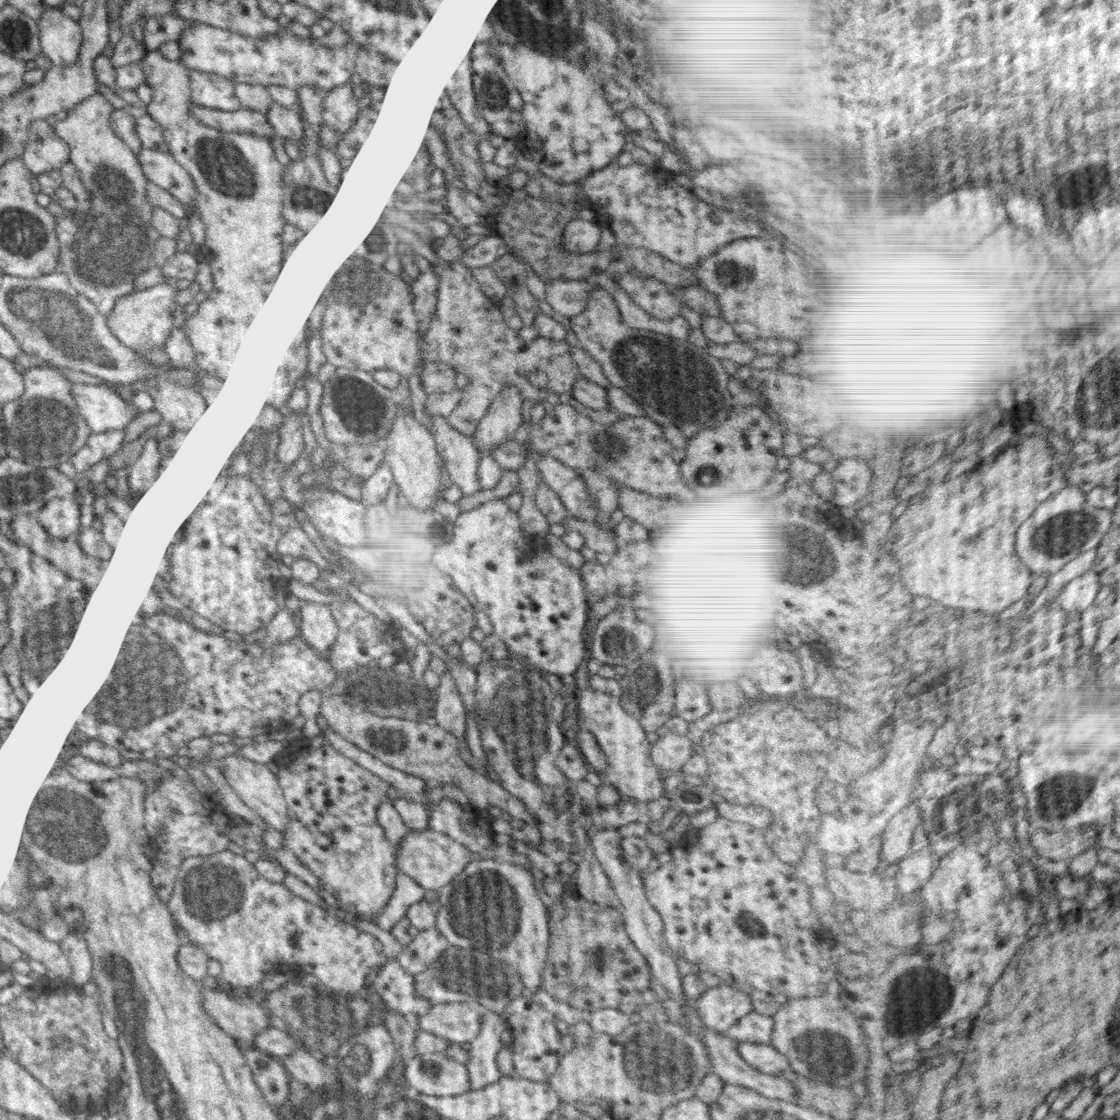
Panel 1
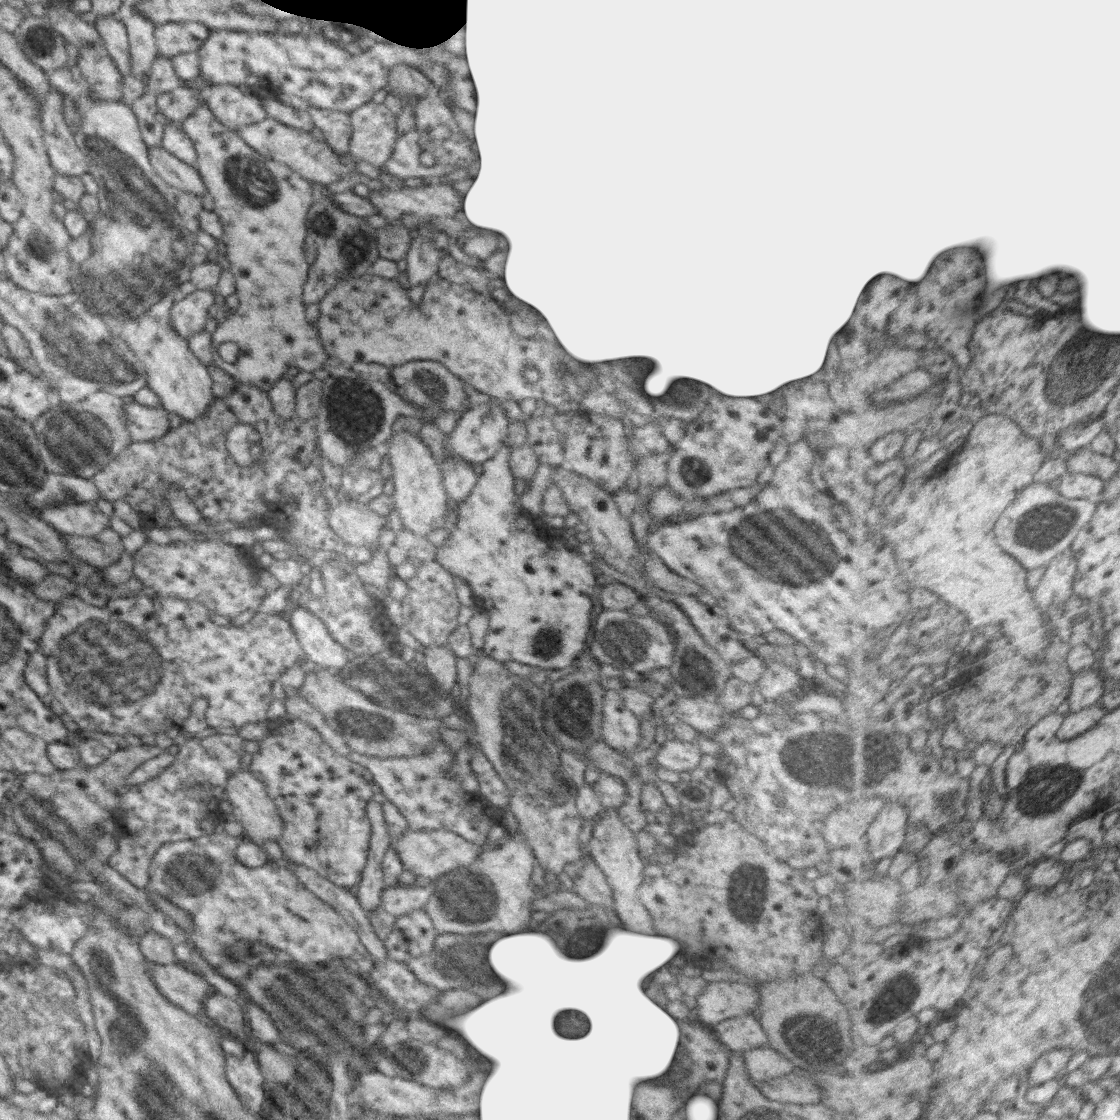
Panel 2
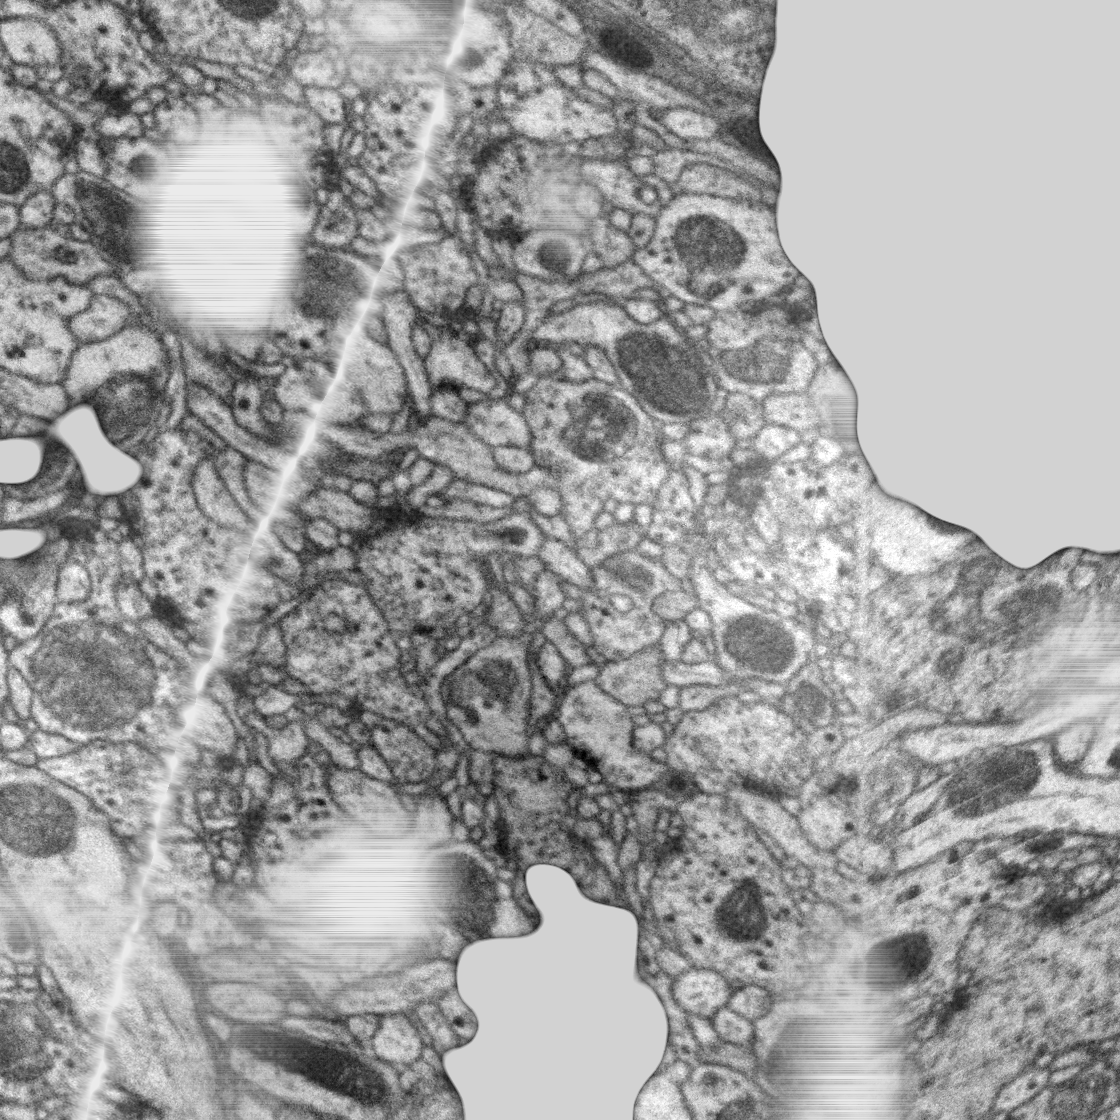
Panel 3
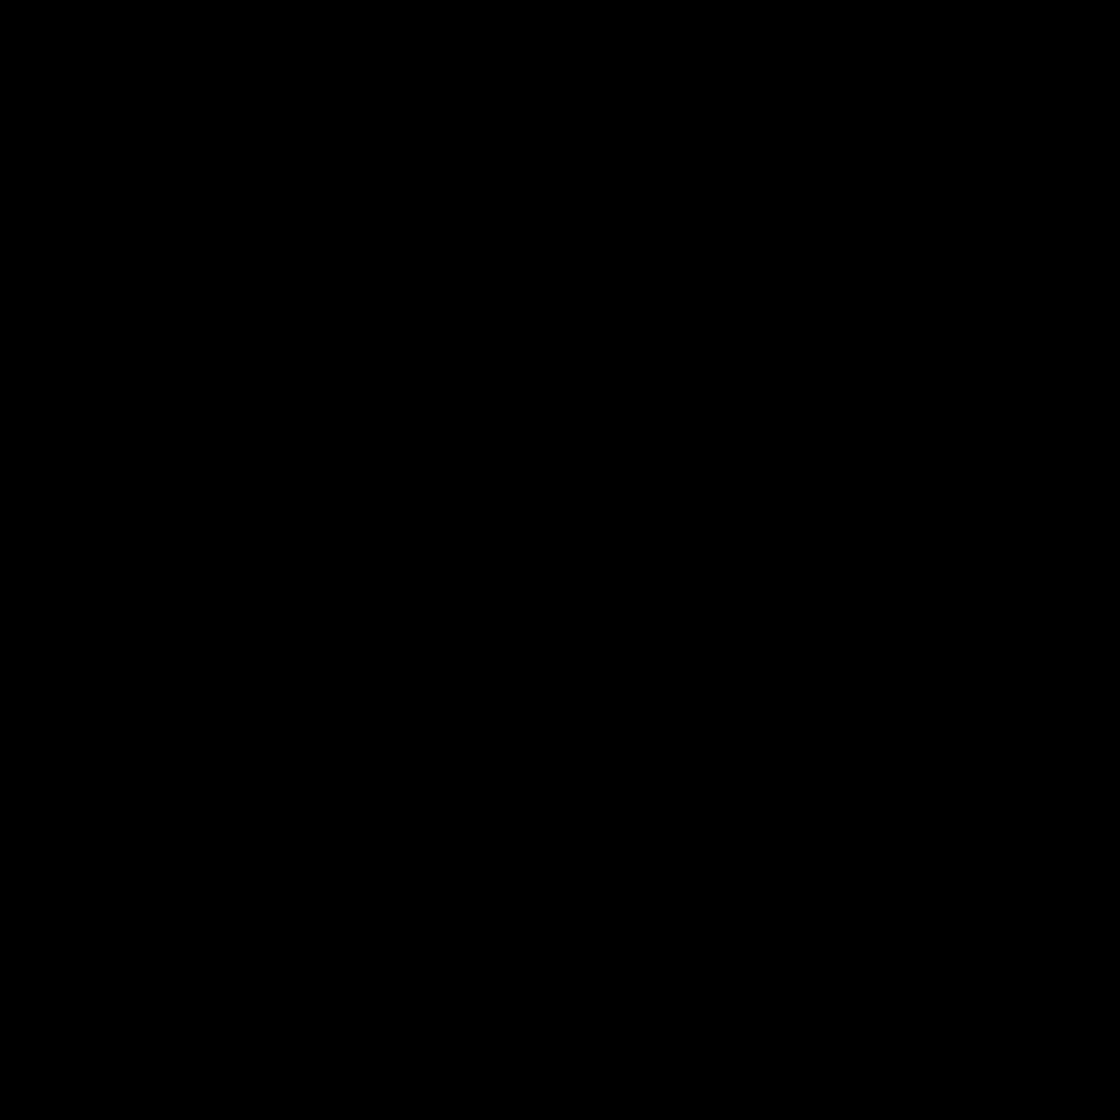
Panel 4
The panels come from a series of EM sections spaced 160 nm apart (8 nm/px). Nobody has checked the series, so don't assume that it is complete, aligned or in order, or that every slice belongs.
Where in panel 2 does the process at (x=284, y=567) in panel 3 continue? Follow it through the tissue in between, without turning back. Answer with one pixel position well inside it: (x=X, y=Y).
(x=312, y=632)

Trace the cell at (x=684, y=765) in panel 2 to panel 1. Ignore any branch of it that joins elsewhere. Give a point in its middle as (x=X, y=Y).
(x=672, y=753)

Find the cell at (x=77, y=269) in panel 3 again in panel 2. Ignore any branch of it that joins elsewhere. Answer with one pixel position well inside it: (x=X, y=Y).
(x=38, y=258)

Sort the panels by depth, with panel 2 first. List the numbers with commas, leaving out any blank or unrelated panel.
2, 1, 3

